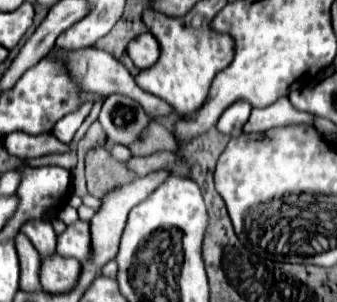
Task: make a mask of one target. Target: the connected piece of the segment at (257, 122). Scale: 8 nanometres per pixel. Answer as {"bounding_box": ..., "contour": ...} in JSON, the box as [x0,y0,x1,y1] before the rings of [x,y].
{"bounding_box":[244,98,312,132],"contour":[[[280,98],[274,104],[266,108],[254,108],[250,114],[250,120],[244,126],[244,132],[266,132],[276,126],[288,126],[288,124],[300,124],[308,122],[312,124],[312,114],[300,112],[292,108],[288,98]]]}

